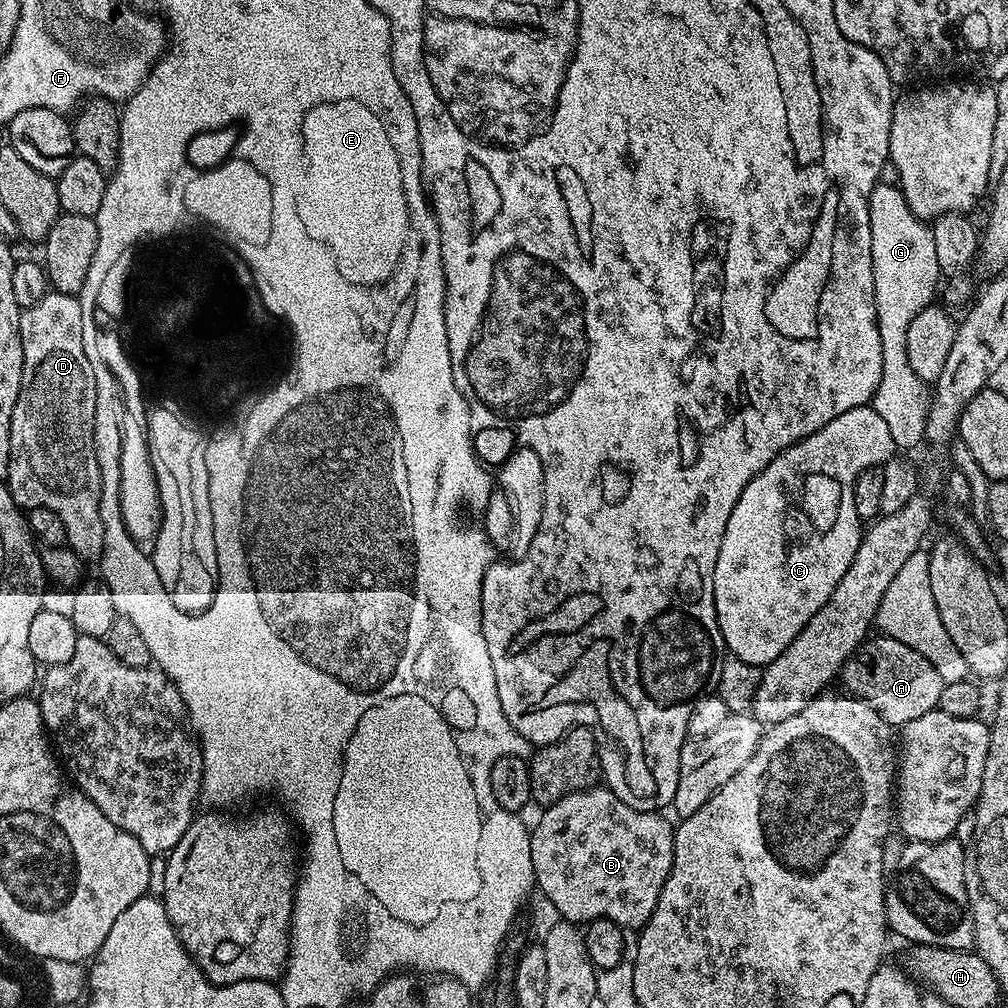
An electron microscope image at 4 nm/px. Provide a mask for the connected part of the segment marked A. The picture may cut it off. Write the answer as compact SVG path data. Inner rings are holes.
M876 634L865 639L860 647L844 663L842 679L849 693L865 700L886 723L902 726L922 714L930 714L940 707L944 679L934 666L918 650L906 646L883 634ZM873 639L873 640L872 640Z

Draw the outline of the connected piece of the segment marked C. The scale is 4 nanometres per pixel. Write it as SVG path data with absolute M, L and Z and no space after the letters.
M870 406L846 410L846 414L838 414L834 422L826 422L822 430L810 434L797 444L791 444L785 452L779 454L767 464L760 473L742 490L742 498L734 506L730 514L730 522L726 522L726 534L722 534L722 546L718 550L718 562L714 562L714 610L718 618L720 633L724 639L724 647L735 659L765 666L774 662L783 651L786 650L794 638L803 627L810 622L810 618L817 614L822 606L834 593L834 588L838 582L842 582L842 574L850 570L850 562L854 562L854 554L858 554L860 537L862 535L862 521L858 510L854 510L854 486L856 480L864 472L879 469L887 460L893 459L897 455L898 449L894 438L890 438L890 430L886 422L882 422L882 417Z

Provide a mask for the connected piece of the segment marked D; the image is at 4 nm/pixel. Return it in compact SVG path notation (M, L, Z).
M49 290L34 306L20 313L20 337L24 369L18 402L10 418L10 466L6 483L14 502L21 510L54 510L66 522L67 547L78 553L81 561L99 561L104 554L106 530L102 522L100 499L102 478L96 453L96 379L94 366L82 346L82 306L76 296Z

